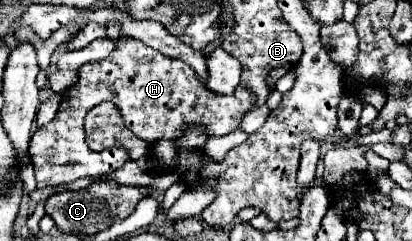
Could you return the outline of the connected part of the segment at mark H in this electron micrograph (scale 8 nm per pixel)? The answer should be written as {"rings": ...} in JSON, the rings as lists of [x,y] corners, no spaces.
{"rings":[[[121,37],[115,51],[102,61],[85,63],[79,69],[77,83],[63,91],[63,105],[57,117],[33,133],[29,153],[35,165],[37,187],[73,183],[81,177],[109,173],[107,161],[97,161],[83,139],[83,119],[95,105],[113,101],[123,115],[127,127],[143,141],[155,143],[159,139],[181,137],[187,125],[199,125],[207,137],[227,135],[239,127],[245,113],[255,107],[255,95],[247,87],[239,87],[235,95],[217,95],[209,91],[195,71],[179,61],[161,55],[133,37]]]}

